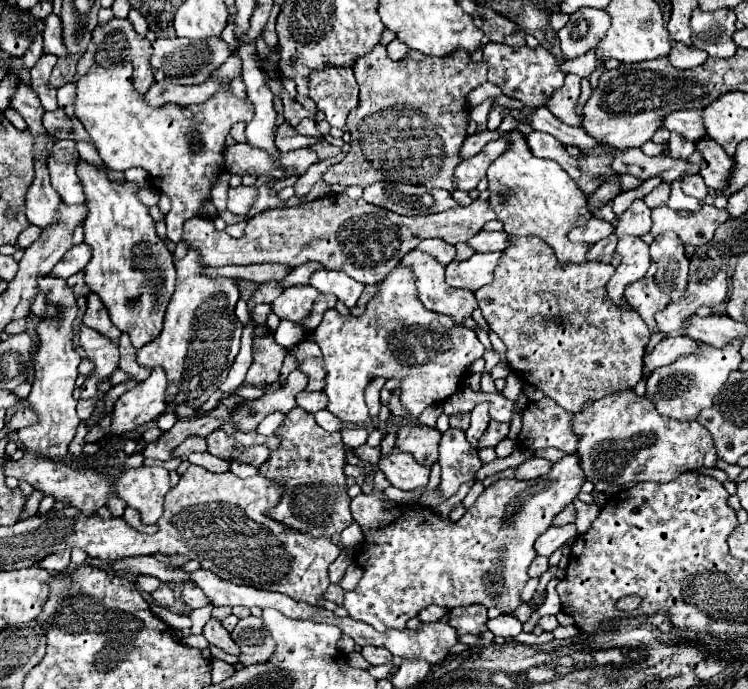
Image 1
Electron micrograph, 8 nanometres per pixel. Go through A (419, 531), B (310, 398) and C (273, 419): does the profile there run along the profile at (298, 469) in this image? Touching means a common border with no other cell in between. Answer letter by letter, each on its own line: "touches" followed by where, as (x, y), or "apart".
A: touches (350, 509)
B: touches (305, 409)
C: touches (279, 424)

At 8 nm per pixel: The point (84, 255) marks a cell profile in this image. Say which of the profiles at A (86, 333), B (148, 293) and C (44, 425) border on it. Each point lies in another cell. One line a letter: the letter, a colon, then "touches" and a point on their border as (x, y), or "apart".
A: apart
B: touches (91, 254)
C: touches (57, 277)

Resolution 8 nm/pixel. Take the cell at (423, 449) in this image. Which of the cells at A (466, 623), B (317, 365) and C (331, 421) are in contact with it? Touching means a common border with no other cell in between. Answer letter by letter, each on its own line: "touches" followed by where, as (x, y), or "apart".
A: apart
B: apart
C: apart

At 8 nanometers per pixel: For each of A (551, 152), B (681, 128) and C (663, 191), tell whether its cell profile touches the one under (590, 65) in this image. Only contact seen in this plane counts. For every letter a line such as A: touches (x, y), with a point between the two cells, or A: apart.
A: apart
B: apart
C: apart

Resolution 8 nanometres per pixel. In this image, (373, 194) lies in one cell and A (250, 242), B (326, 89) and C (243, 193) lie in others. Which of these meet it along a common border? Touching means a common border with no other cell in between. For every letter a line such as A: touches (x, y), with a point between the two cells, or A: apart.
A: touches (403, 214)
B: apart
C: apart

